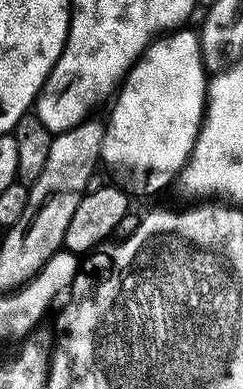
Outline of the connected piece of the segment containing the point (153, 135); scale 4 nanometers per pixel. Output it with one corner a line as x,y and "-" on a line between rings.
176,29
160,37
143,52
143,56
127,72
126,79
114,96
115,108
112,109
111,116
105,119
101,159
104,164
111,166
116,179
114,182
131,197
155,195
178,180
197,141
199,127
203,124
209,75
205,70
199,36
194,30
187,30

